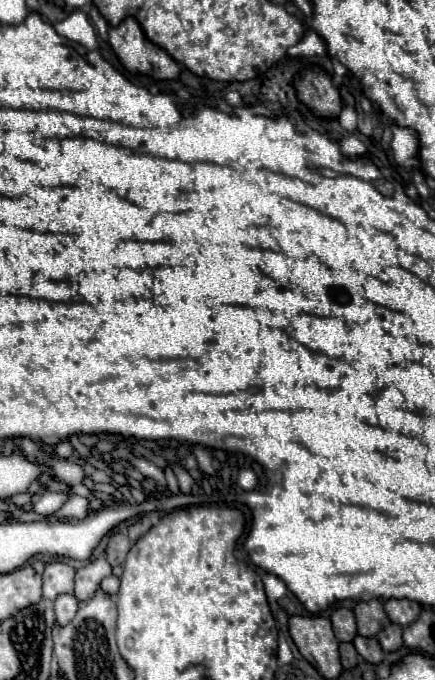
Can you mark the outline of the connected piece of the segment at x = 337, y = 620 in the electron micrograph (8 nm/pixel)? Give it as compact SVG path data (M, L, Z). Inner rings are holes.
M337 609L333 615L331 615L331 625L333 625L333 631L335 631L335 637L337 641L345 641L345 643L351 643L357 635L357 625L355 625L355 617L353 617L353 611L349 609Z

